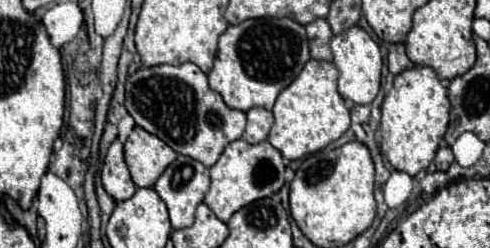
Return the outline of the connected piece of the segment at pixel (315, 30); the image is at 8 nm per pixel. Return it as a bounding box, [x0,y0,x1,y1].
[307,18,333,60]

